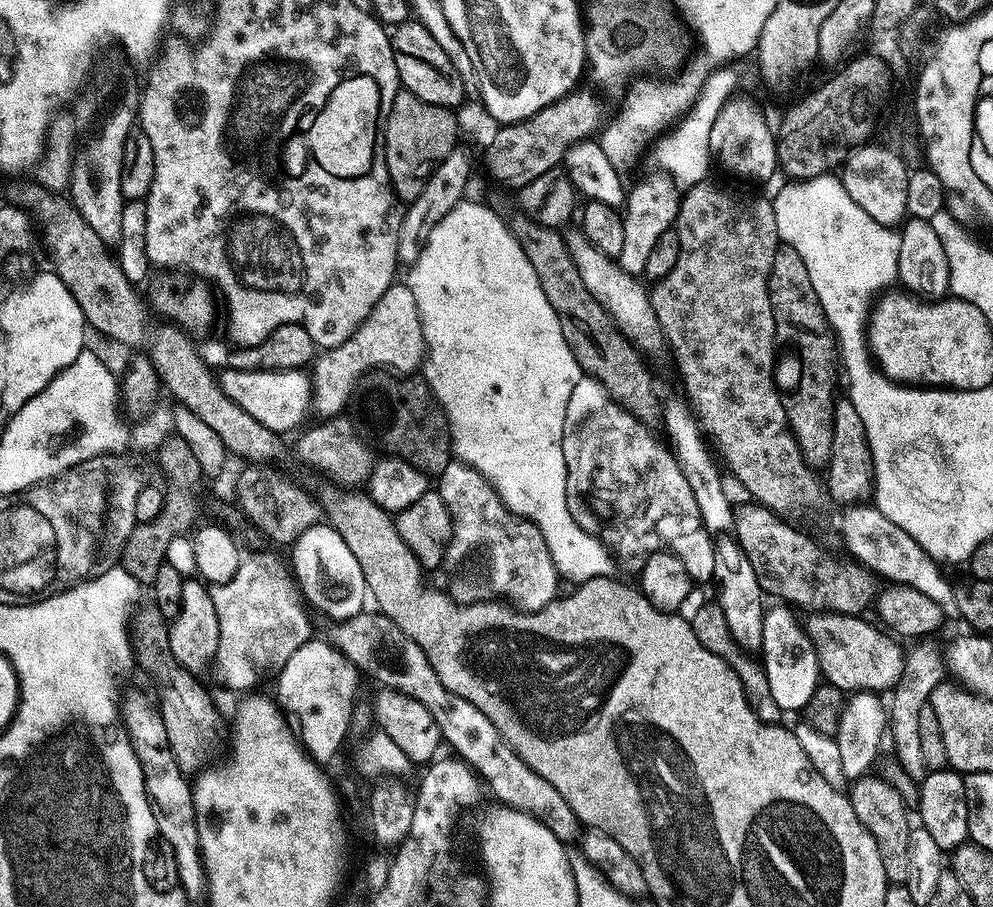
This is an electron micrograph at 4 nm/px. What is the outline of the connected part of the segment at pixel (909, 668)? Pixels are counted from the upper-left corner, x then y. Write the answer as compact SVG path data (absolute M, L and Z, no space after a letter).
M920 642L913 652L909 651L904 660L904 673L900 676L891 693L890 700L890 740L896 743L896 756L904 767L904 772L913 782L924 779L926 769L922 758L921 737L918 735L918 716L922 708L928 704L930 694L946 680L946 656L940 653L939 646L928 644L932 642Z

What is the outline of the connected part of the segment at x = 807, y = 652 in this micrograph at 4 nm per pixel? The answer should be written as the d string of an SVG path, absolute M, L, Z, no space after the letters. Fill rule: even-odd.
M788 606L776 607L780 608L769 607L764 613L762 663L766 678L770 678L774 702L778 702L781 713L799 713L810 702L814 690L822 683L820 659L816 656L816 648L808 633L804 631L801 621L792 617L793 609Z

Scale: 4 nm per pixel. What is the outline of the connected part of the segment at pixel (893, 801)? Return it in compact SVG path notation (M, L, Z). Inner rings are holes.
M877 774L861 776L850 788L850 799L858 822L870 830L870 838L878 846L882 857L882 870L886 870L889 885L908 884L914 873L910 862L910 844L914 839L914 828L908 825L908 808L904 805L904 796L888 780Z

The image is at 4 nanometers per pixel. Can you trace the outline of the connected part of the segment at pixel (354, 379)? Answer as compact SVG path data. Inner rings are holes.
M394 282L380 296L379 302L372 307L370 315L366 317L363 323L336 348L329 348L323 351L315 359L312 369L312 406L313 413L320 415L321 419L329 420L333 417L339 417L345 410L346 404L351 396L355 395L361 380L372 371L389 370L396 374L400 372L406 374L416 371L423 365L426 350L420 341L419 316L416 312L416 304L413 302L414 294L409 290L407 283Z

